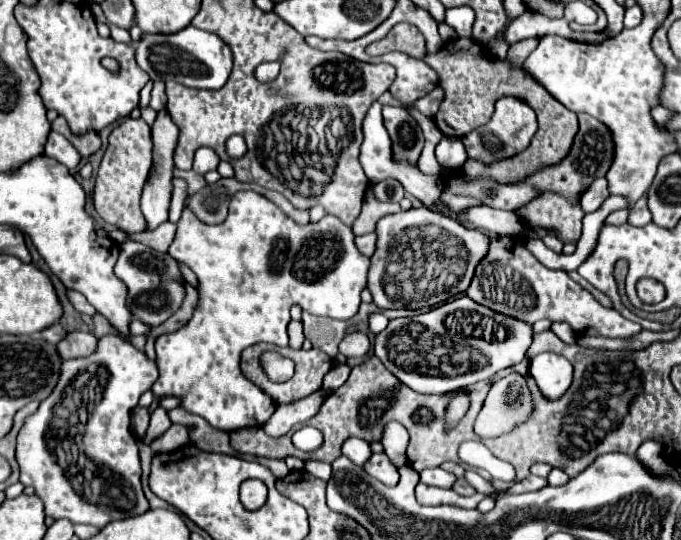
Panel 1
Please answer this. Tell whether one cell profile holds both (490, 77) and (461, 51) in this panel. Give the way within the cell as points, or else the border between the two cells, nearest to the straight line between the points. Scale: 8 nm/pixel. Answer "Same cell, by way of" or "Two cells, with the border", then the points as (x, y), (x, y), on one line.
Same cell, by way of (474, 68)

